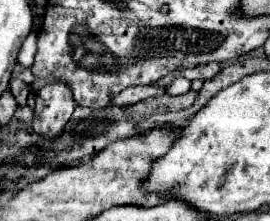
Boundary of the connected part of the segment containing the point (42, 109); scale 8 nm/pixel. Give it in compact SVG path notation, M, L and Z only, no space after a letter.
M64 82L46 84L36 92L32 130L48 140L62 136L74 108L76 102L72 100L72 92Z

